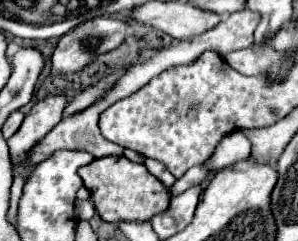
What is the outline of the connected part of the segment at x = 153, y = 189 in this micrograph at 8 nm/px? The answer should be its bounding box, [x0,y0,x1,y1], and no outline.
[80,155,170,223]

